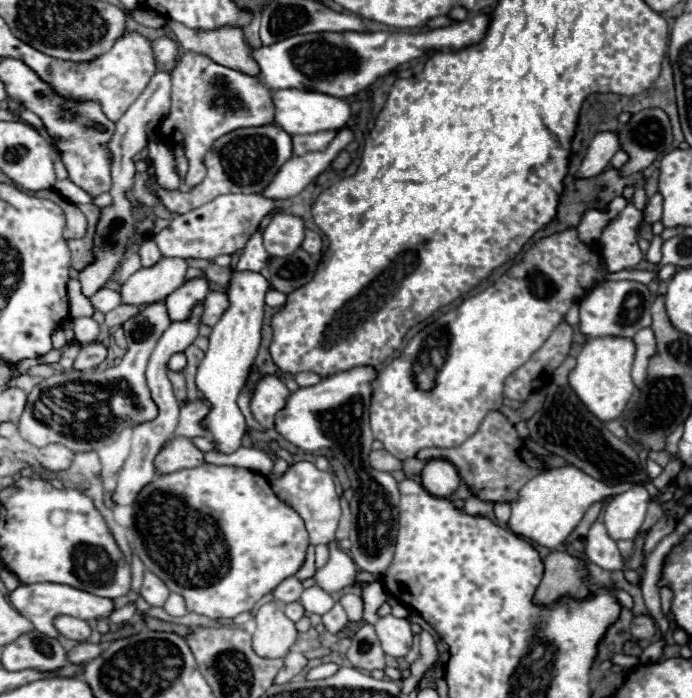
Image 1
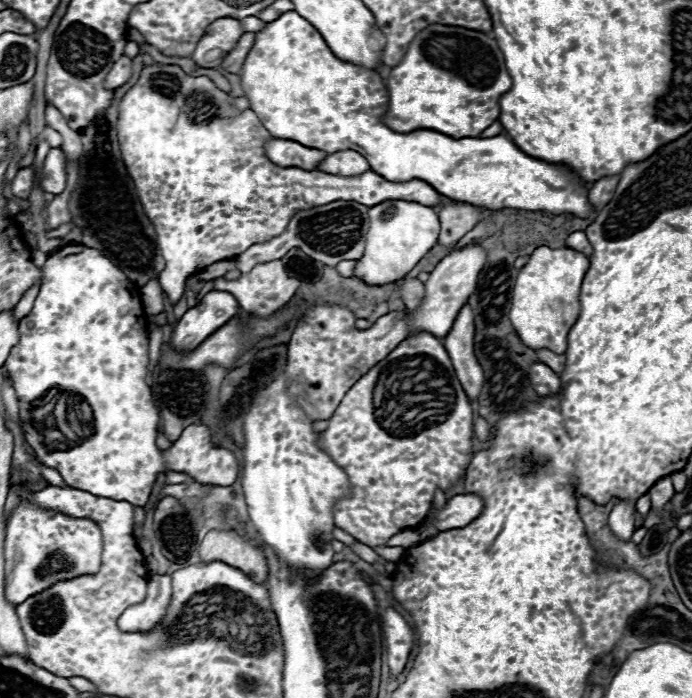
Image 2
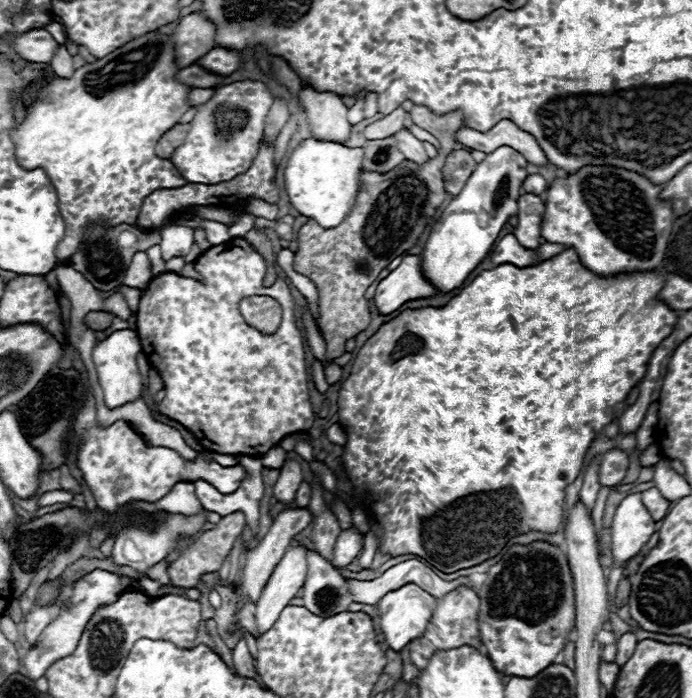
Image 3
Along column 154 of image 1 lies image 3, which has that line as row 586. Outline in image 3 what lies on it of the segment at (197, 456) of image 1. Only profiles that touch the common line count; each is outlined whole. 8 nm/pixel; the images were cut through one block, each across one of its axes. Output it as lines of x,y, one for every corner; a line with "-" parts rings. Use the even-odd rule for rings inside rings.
458,586
456,590
448,592
444,598
436,600
436,610
432,612
432,618
428,622
428,628
426,628
424,636
420,636
420,638
416,638
416,640
412,640
408,644
410,662
416,668
424,670
428,660
432,658
434,650
450,650
450,648
462,646
462,644
480,648
480,632
478,632
478,622
476,622
478,606
480,606
480,600
478,600
476,592
472,588
468,588
468,586
-
418,648
422,648
426,652
418,652

